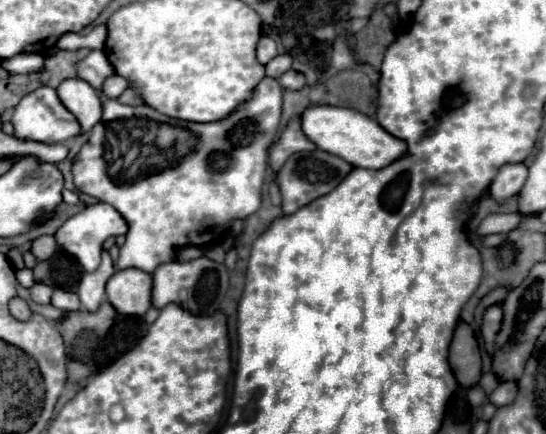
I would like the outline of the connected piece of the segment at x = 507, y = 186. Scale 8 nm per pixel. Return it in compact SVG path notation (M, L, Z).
M508 163L508 165L500 167L496 177L492 179L490 195L496 201L504 201L508 197L514 197L522 189L526 177L528 177L528 167L524 163Z

